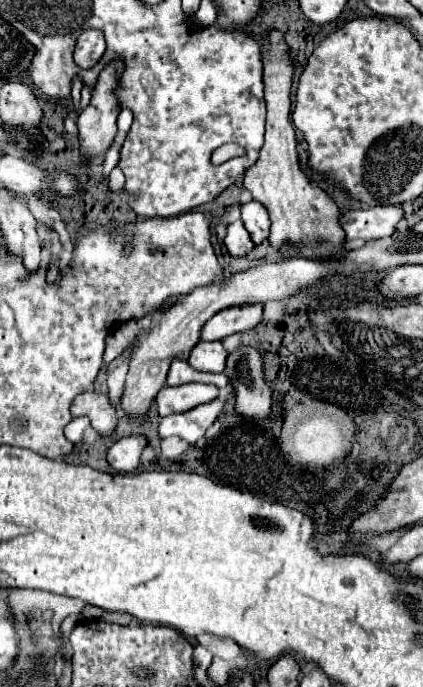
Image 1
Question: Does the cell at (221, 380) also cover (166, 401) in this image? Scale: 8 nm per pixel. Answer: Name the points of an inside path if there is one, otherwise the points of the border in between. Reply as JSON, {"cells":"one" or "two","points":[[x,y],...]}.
{"cells":"two","points":[[166,385],[177,386],[184,385],[185,383],[197,382],[204,384],[213,384],[218,387]]}

